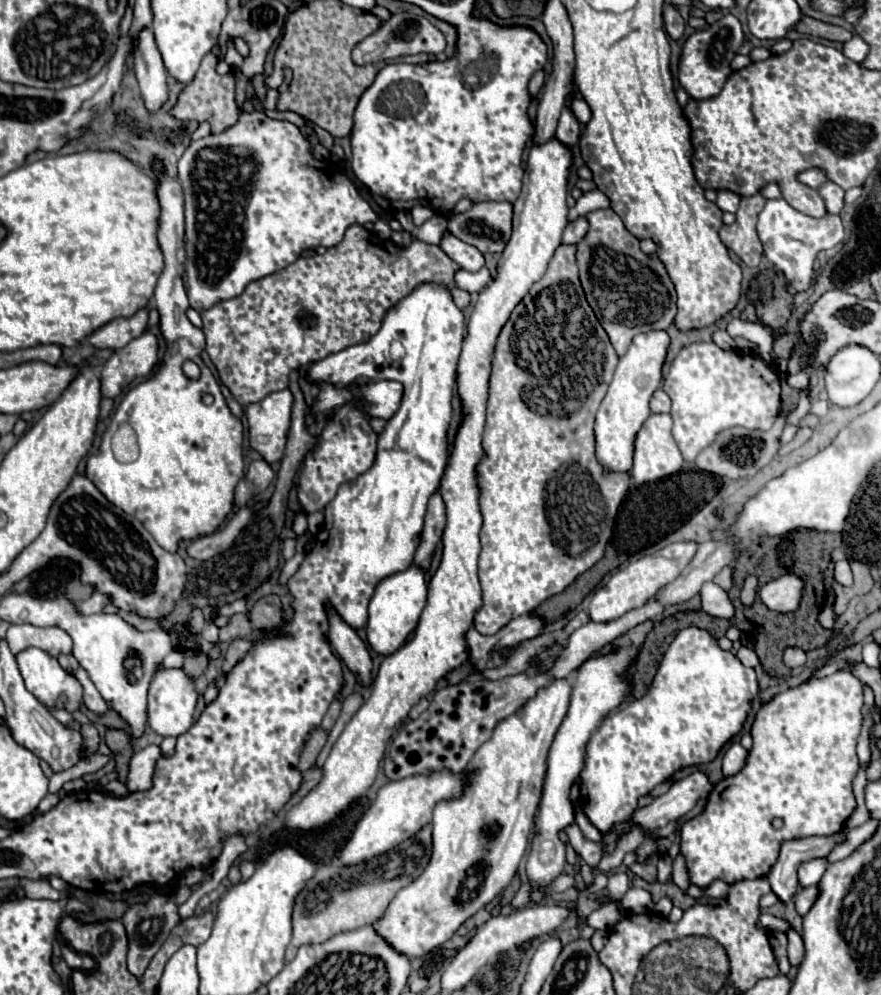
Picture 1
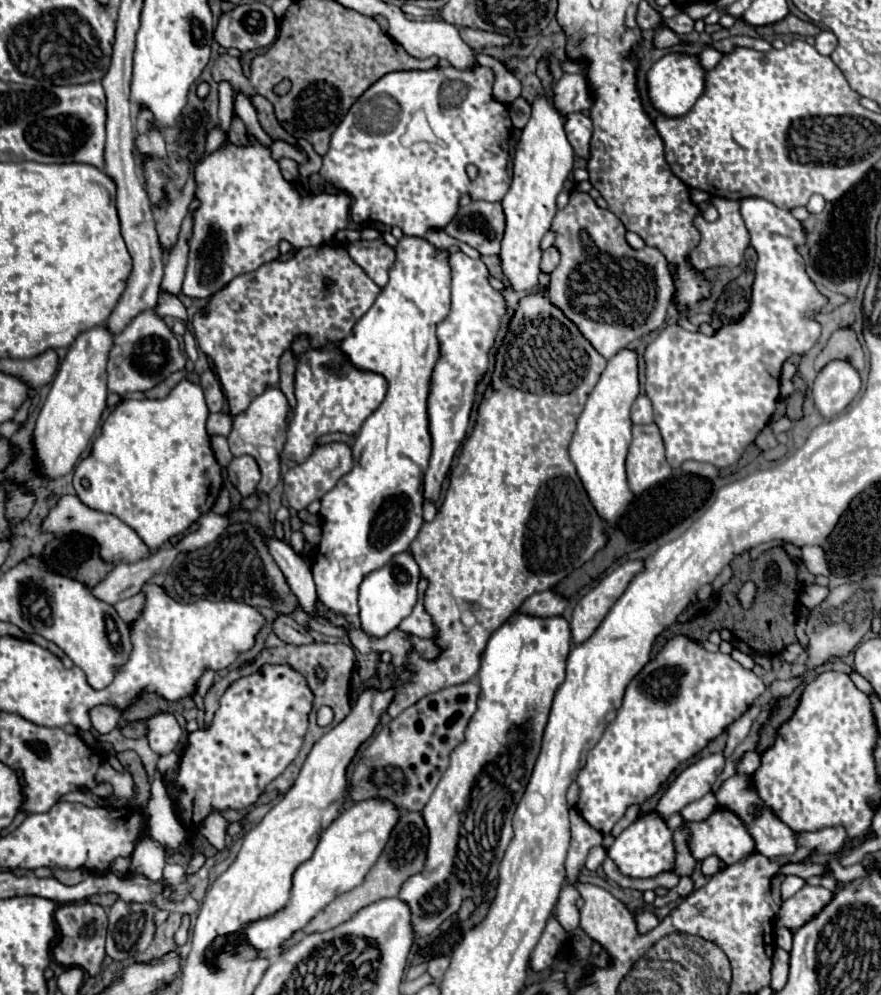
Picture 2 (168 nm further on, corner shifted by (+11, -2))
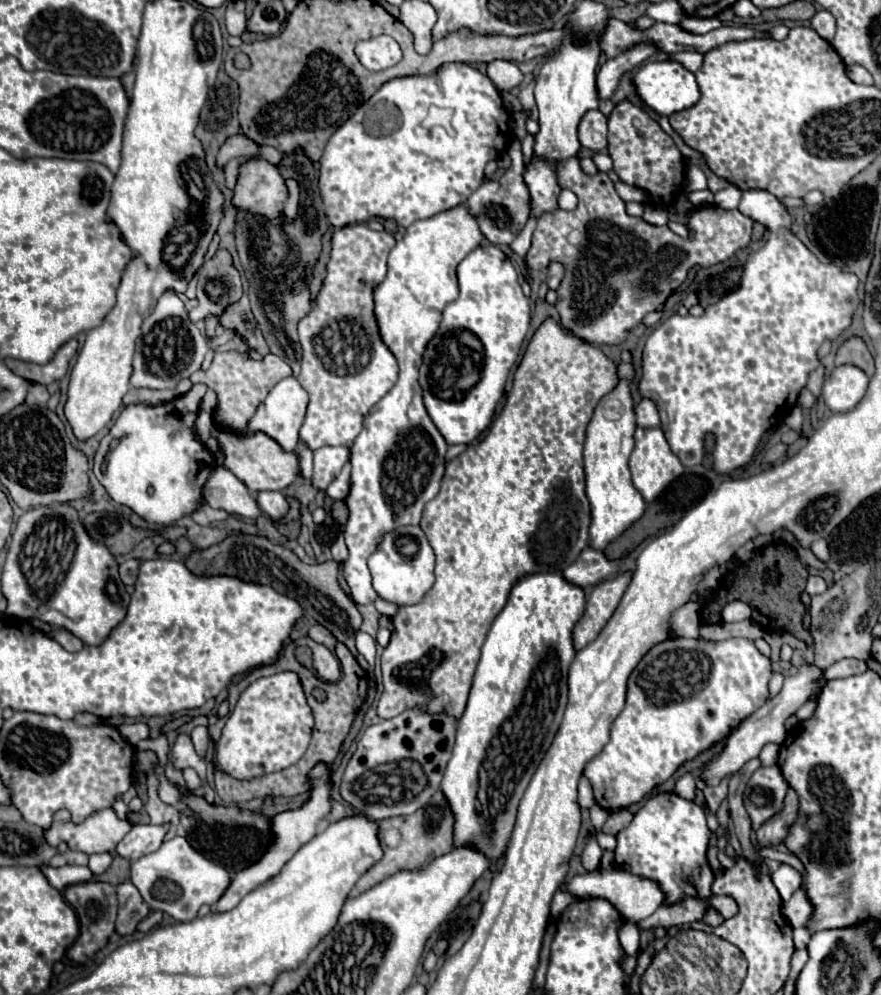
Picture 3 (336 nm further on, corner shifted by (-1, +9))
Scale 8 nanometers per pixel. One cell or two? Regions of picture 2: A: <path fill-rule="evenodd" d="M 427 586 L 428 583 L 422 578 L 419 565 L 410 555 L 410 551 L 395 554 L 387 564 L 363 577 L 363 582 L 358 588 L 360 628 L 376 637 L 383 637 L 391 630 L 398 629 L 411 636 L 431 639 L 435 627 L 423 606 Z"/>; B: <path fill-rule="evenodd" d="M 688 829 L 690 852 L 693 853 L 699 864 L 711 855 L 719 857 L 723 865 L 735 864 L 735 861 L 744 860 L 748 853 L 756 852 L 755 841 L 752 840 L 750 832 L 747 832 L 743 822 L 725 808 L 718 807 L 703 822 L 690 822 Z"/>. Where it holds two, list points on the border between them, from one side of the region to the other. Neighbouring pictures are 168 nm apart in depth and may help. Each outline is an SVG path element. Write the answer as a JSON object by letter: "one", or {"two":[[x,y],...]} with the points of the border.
{"A":{"two":[[421,576],[417,585],[417,600],[410,613],[396,626],[397,628]]},"B":"one"}

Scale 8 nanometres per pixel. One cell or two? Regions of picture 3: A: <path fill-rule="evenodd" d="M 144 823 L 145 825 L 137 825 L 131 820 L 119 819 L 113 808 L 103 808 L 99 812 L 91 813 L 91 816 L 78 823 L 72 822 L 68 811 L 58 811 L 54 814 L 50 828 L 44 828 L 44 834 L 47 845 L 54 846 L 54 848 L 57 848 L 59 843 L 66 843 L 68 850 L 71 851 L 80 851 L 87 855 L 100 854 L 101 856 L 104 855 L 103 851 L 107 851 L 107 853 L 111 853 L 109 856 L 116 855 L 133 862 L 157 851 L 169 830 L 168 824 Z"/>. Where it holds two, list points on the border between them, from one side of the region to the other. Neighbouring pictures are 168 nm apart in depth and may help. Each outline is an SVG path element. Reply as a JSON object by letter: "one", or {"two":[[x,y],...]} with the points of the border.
{"A":{"two":[[133,822],[116,845],[115,854]]}}

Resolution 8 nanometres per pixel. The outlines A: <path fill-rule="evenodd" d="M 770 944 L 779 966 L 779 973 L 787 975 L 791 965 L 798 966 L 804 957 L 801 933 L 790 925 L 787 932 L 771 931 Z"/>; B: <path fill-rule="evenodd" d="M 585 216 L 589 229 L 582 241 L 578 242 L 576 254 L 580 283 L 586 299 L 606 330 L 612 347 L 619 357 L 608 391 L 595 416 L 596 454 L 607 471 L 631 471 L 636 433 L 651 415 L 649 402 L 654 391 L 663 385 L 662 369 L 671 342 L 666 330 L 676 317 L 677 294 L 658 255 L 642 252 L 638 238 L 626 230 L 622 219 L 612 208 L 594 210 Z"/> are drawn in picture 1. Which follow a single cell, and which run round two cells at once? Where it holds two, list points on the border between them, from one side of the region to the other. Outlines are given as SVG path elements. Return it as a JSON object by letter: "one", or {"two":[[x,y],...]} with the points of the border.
{"A":{"two":[[785,932],[787,940],[786,954],[791,964]]},"B":{"two":[[665,330],[652,329],[638,333],[631,340],[627,350],[619,357]]}}

